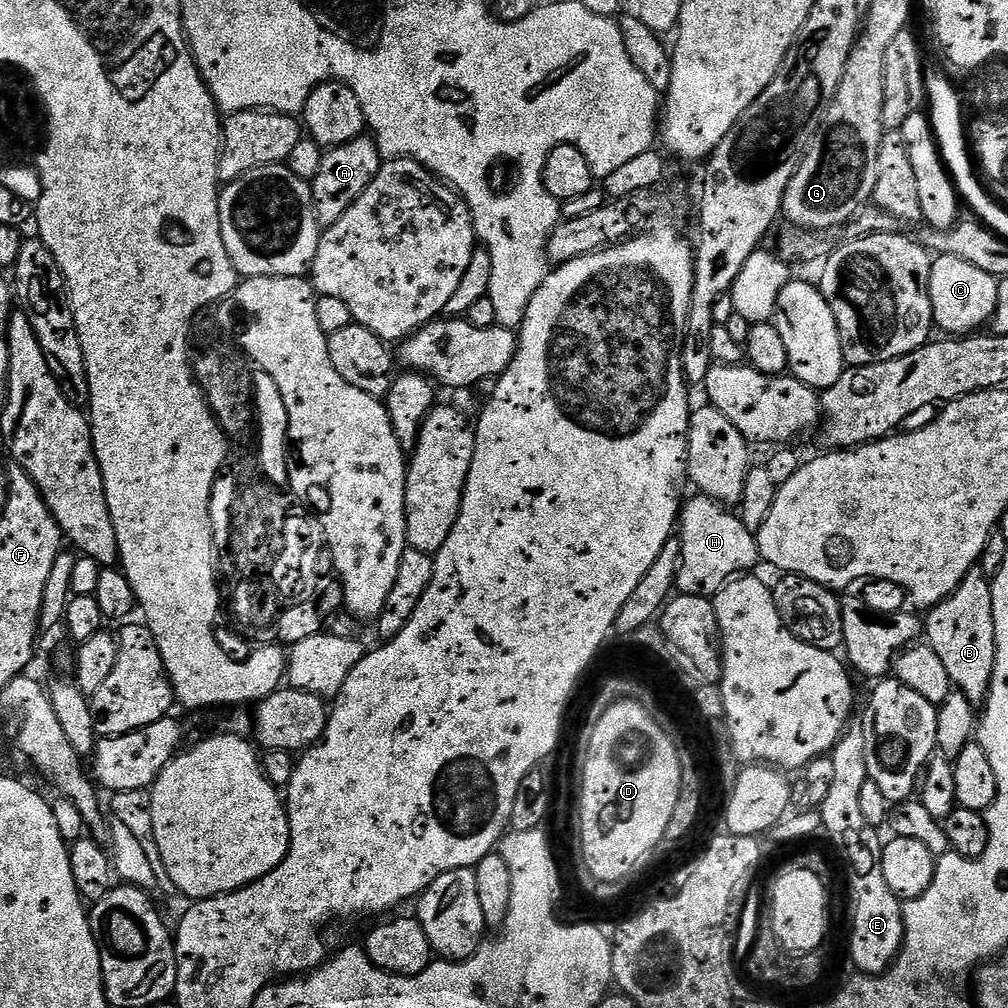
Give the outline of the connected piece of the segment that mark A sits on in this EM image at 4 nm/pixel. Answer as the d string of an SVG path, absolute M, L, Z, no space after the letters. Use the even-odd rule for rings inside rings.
M368 134L325 151L322 166L318 166L318 174L310 182L314 194L314 210L321 229L334 226L334 222L338 222L338 218L342 218L342 214L346 214L346 210L358 202L362 190L374 182L374 174L378 174L381 163L382 157L376 141Z

